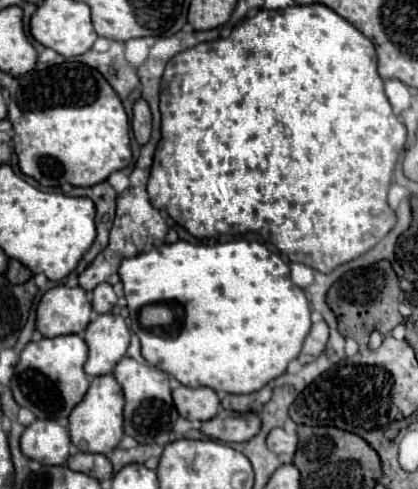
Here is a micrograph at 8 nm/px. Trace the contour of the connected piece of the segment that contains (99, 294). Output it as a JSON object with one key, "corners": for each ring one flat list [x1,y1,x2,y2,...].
{"corners":[[99,283,93,291,93,309,97,313,109,313,117,303,117,295,109,283]]}

